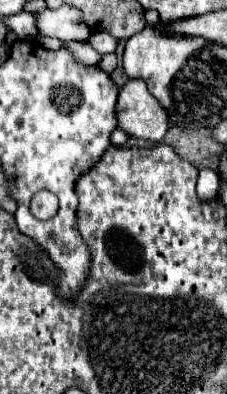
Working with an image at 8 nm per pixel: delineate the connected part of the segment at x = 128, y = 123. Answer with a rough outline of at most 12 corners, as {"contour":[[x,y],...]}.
{"contour":[[141,80],[119,90],[119,128],[131,138],[159,142],[165,110]]}

